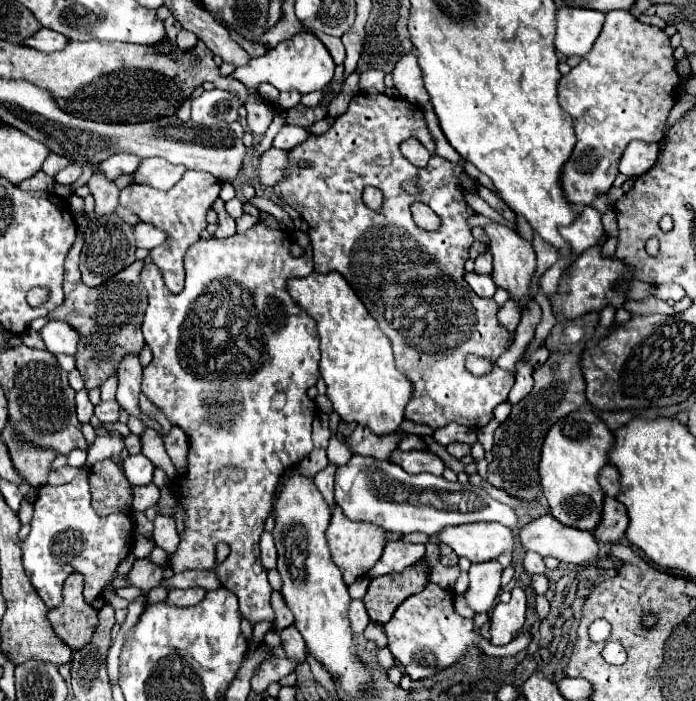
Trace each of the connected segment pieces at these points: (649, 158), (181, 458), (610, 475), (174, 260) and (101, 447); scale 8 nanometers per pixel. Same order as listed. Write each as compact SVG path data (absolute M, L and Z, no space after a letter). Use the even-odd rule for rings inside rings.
M632 140L622 154L620 172L630 178L636 178L636 176L648 172L658 158L658 148L660 148L660 144L656 144L656 142L648 144L648 142Z
M174 426L170 430L170 434L166 436L164 444L166 444L166 452L168 452L172 464L178 470L178 476L184 476L186 468L188 468L188 458L186 456L188 456L188 450L190 450L190 442L188 442L186 432L182 432L182 428Z
M606 464L600 470L600 486L606 492L606 496L616 498L620 494L620 472L612 464Z
M188 170L184 174L184 178L176 186L172 186L172 190L156 190L146 184L132 184L132 186L120 190L120 206L134 212L140 218L140 222L152 224L168 234L164 244L150 250L150 258L160 268L164 284L172 294L178 294L184 288L184 266L182 266L184 252L188 246L192 246L196 240L200 240L200 234L206 230L206 226L208 226L206 212L212 208L214 200L218 198L220 188L222 188L222 184L214 176L208 176L208 174L196 172L196 170Z
M110 431L108 435L98 436L94 440L94 444L88 448L86 466L92 468L100 460L114 458L114 456L118 456L122 452L122 448L124 448L124 438L120 436L118 431Z

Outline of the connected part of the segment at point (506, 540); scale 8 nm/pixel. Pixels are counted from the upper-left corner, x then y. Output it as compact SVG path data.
M496 522L444 528L438 540L448 544L458 556L466 556L472 564L496 560L504 552L516 554L516 540L512 530Z

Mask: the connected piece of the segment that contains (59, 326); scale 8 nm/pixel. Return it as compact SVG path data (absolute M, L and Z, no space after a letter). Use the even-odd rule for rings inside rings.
M48 322L40 330L40 336L46 344L46 350L52 354L70 354L72 356L76 352L78 334L66 322Z

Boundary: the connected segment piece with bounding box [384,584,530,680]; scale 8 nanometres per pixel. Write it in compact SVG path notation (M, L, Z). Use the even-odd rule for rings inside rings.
M428 584L424 592L404 600L404 604L400 604L400 608L390 618L390 622L384 624L384 630L390 640L388 648L394 654L394 658L402 662L406 674L412 680L426 680L444 668L452 668L468 654L468 648L472 646L477 646L491 658L501 658L518 654L530 644L528 632L516 636L506 646L494 646L490 642L478 643L482 636L474 632L472 620L466 620L454 612L452 598L454 596L450 590L442 590L436 584Z

